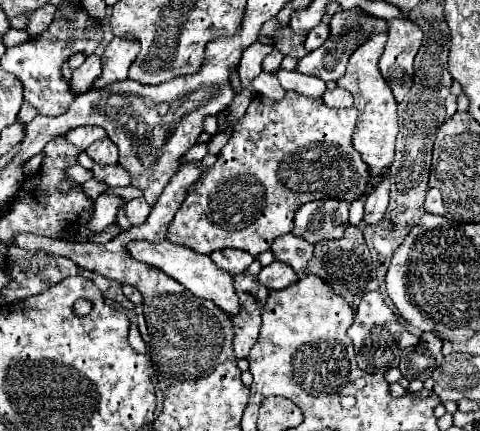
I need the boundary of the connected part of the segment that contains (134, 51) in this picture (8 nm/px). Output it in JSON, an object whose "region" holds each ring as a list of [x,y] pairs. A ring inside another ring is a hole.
{"region":[[[113,38],[103,54],[103,74],[95,82],[95,88],[101,88],[109,82],[125,80],[129,66],[139,54],[139,42],[135,38]]]}

